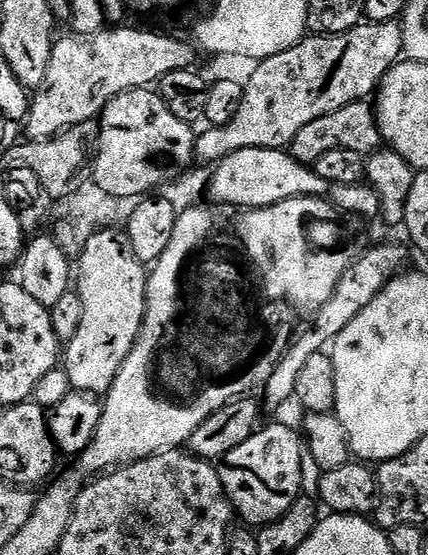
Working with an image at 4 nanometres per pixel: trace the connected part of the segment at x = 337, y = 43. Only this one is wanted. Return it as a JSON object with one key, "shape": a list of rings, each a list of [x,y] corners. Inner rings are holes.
{"shape":[[[379,21],[363,23],[346,33],[328,33],[325,35],[307,35],[302,42],[288,51],[280,51],[280,55],[261,58],[242,91],[240,111],[236,111],[236,119],[227,125],[206,127],[194,139],[195,162],[203,161],[207,167],[222,161],[236,151],[244,151],[248,147],[268,147],[269,149],[286,149],[296,139],[297,133],[307,123],[320,119],[320,115],[332,115],[332,111],[340,111],[340,107],[348,107],[348,103],[367,100],[382,83],[386,73],[394,68],[403,56],[405,34],[398,21]]]}

